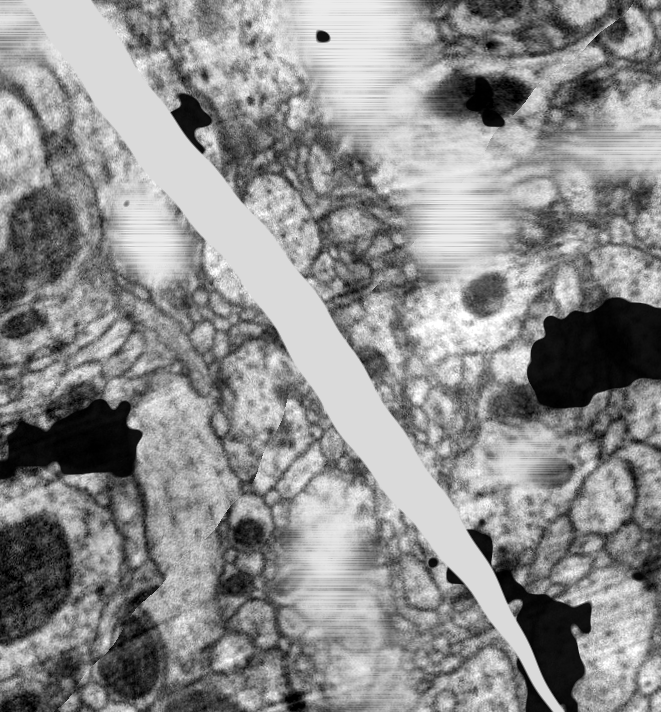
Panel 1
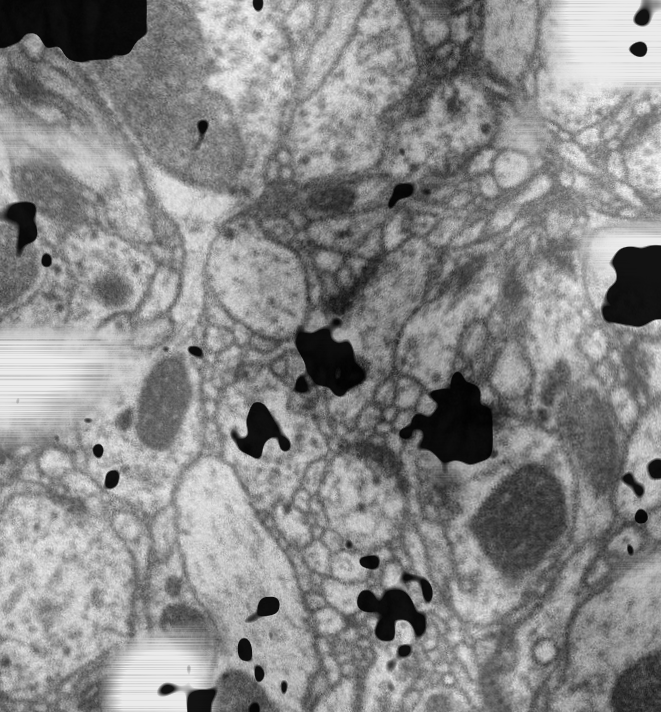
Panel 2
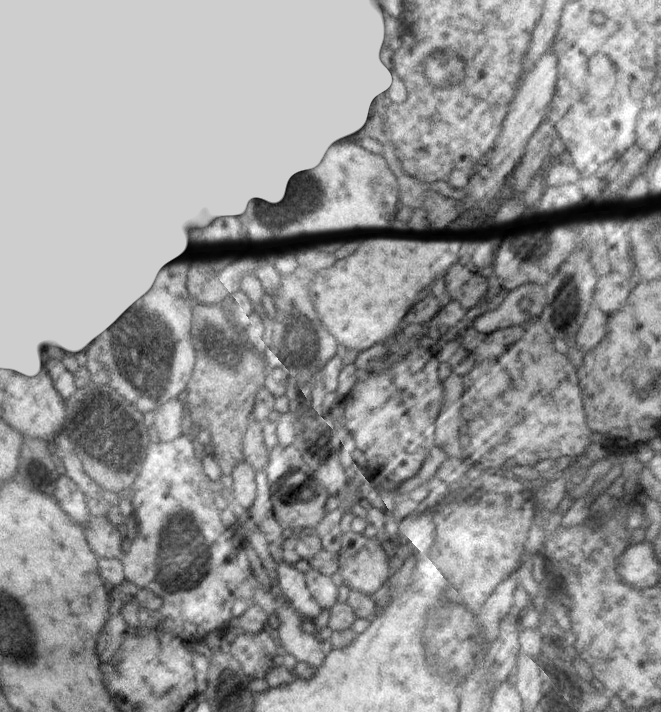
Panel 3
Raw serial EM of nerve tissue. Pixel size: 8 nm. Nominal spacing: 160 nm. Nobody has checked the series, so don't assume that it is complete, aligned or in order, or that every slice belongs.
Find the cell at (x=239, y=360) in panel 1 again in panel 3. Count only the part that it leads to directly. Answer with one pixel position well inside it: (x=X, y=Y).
(x=393, y=416)

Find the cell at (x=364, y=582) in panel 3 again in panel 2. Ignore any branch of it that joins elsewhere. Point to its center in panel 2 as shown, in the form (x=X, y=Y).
(x=292, y=524)

